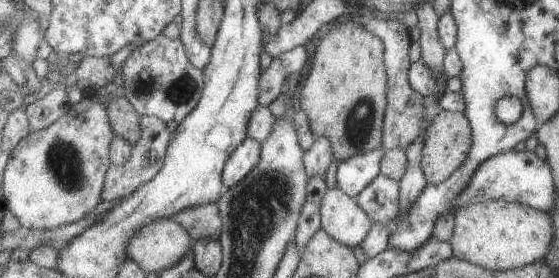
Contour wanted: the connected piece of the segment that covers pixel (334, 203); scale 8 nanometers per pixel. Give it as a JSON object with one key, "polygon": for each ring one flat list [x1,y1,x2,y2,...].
{"polygon":[[338,186,324,192,319,216,324,233,350,249,358,247,364,241,373,224,356,201]]}

